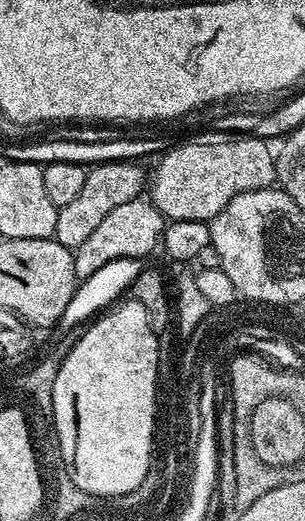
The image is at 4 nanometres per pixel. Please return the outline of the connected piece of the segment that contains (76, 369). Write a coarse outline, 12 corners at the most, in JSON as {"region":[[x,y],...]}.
{"region":[[145,308],[96,317],[52,388],[58,457],[79,486],[147,470]]}

